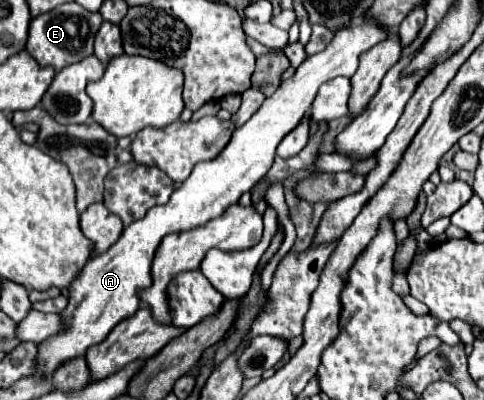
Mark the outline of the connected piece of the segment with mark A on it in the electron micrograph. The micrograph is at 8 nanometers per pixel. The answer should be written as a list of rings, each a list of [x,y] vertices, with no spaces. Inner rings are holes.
[[[372,16],[364,18],[360,24],[356,22],[350,24],[350,28],[340,30],[332,38],[328,48],[314,56],[308,56],[296,68],[292,78],[280,82],[278,90],[264,100],[258,112],[244,126],[234,130],[230,142],[214,160],[196,164],[188,180],[172,192],[166,204],[150,208],[144,218],[124,228],[114,246],[110,246],[104,254],[90,258],[70,286],[68,306],[62,312],[62,322],[66,322],[66,330],[40,344],[38,366],[34,374],[52,376],[62,362],[74,356],[84,356],[90,346],[102,342],[108,336],[114,324],[136,312],[140,308],[138,290],[144,290],[152,284],[150,268],[160,240],[166,234],[202,226],[208,220],[220,216],[230,204],[236,204],[240,196],[248,192],[270,170],[276,156],[276,146],[304,120],[306,112],[310,112],[318,88],[336,76],[352,78],[358,68],[358,56],[386,38],[388,30]]]

